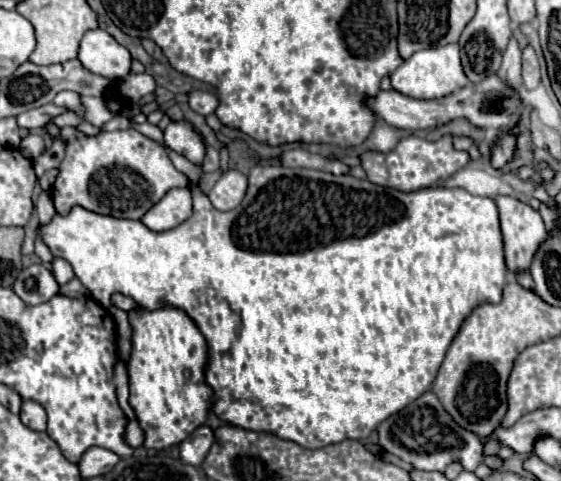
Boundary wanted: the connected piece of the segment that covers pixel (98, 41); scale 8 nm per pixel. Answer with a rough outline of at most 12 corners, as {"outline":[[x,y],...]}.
{"outline":[[104,29],[86,31],[82,65],[106,79],[130,73],[130,53]]}

